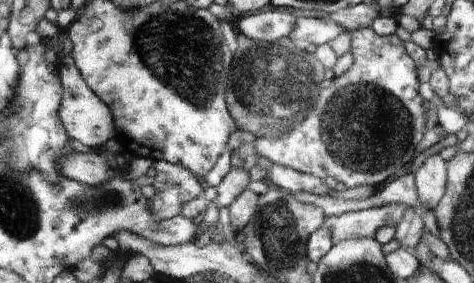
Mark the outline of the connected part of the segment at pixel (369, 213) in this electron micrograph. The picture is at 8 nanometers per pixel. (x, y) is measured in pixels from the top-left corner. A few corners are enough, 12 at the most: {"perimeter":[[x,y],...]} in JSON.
{"perimeter":[[404,203],[327,216],[322,227],[334,245],[376,239],[383,226],[395,226]]}

